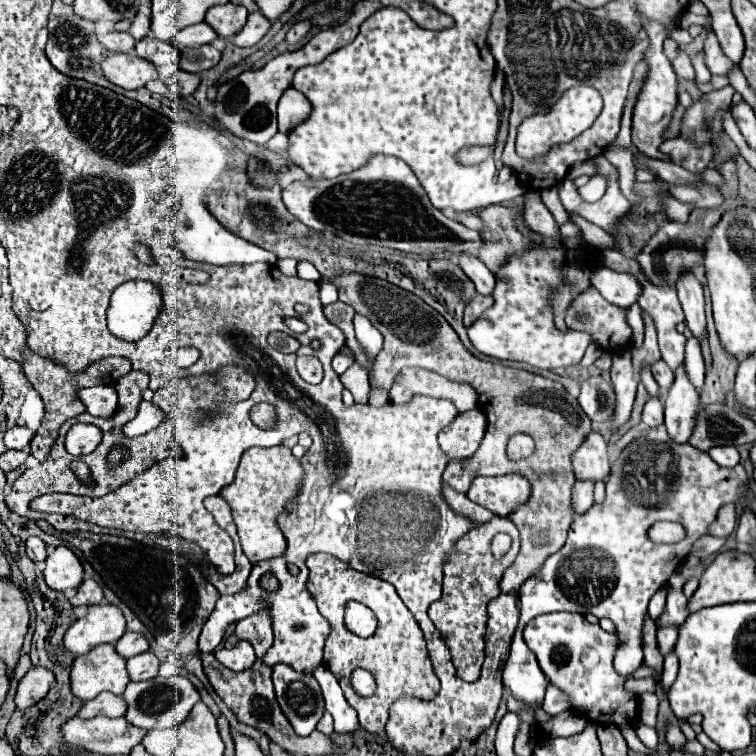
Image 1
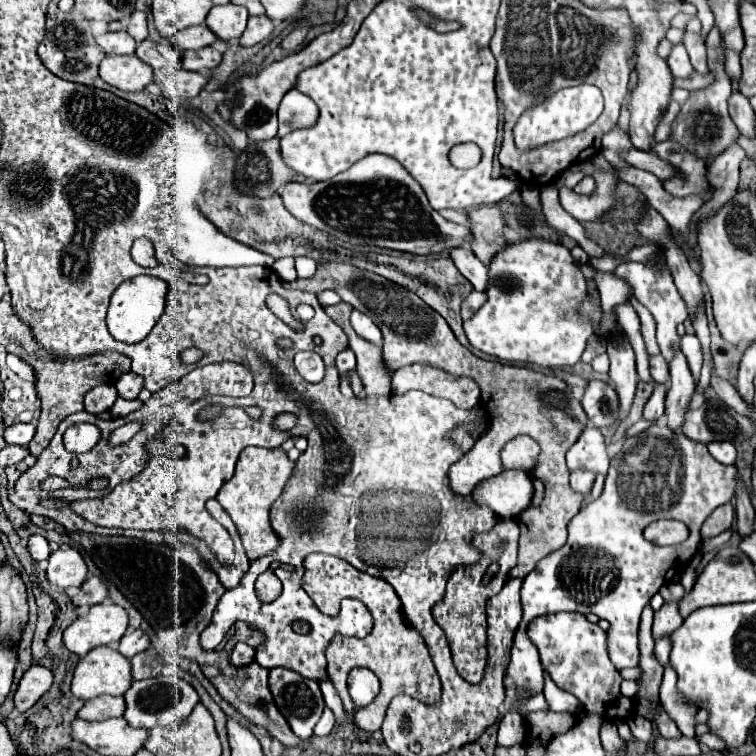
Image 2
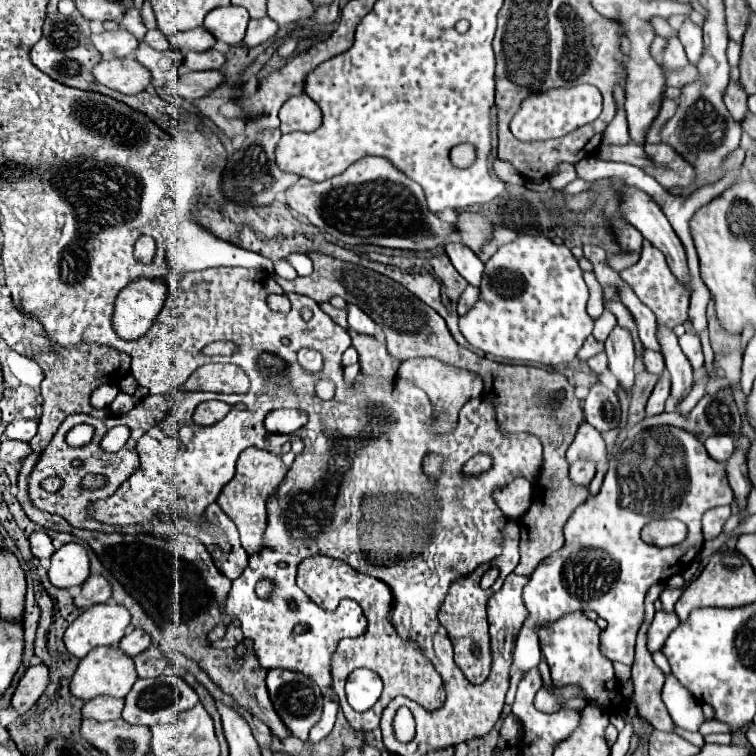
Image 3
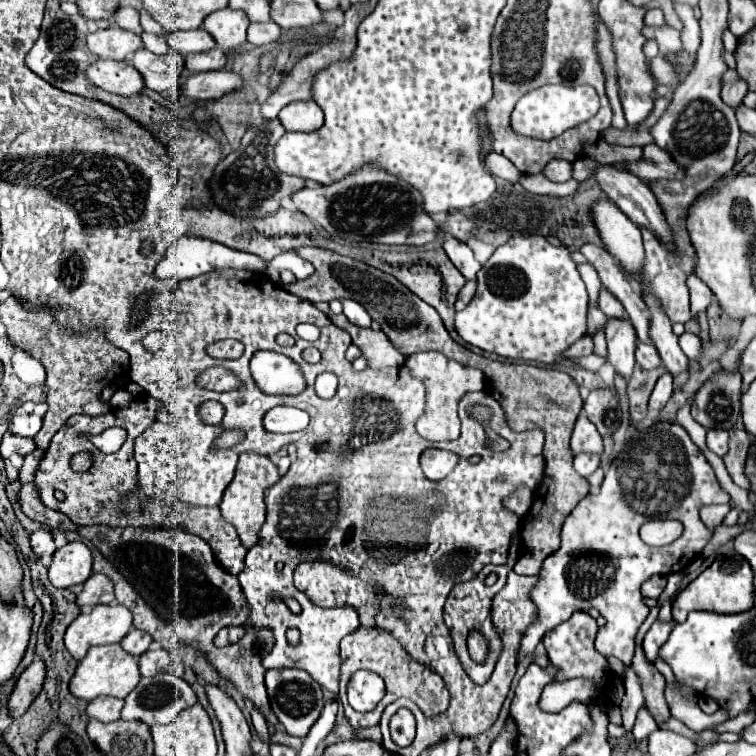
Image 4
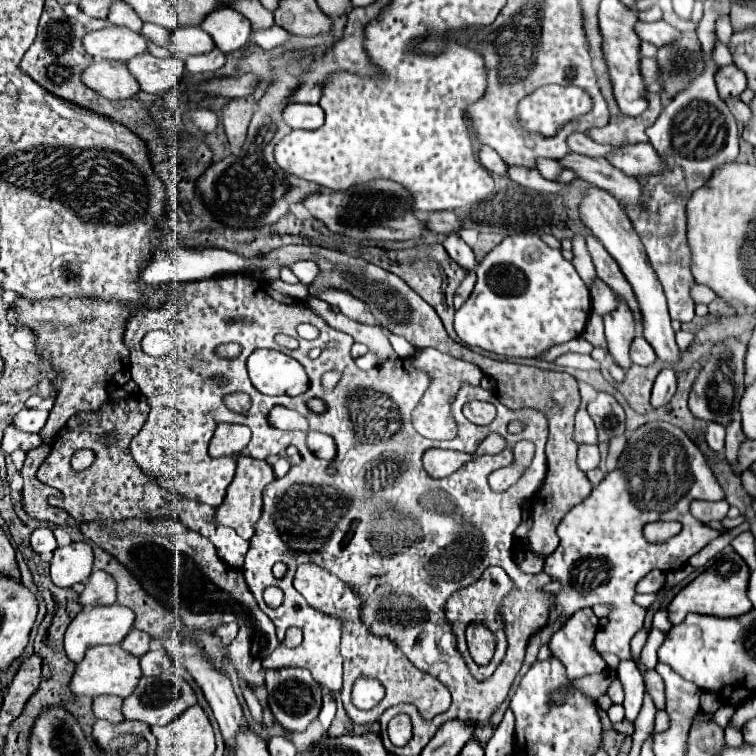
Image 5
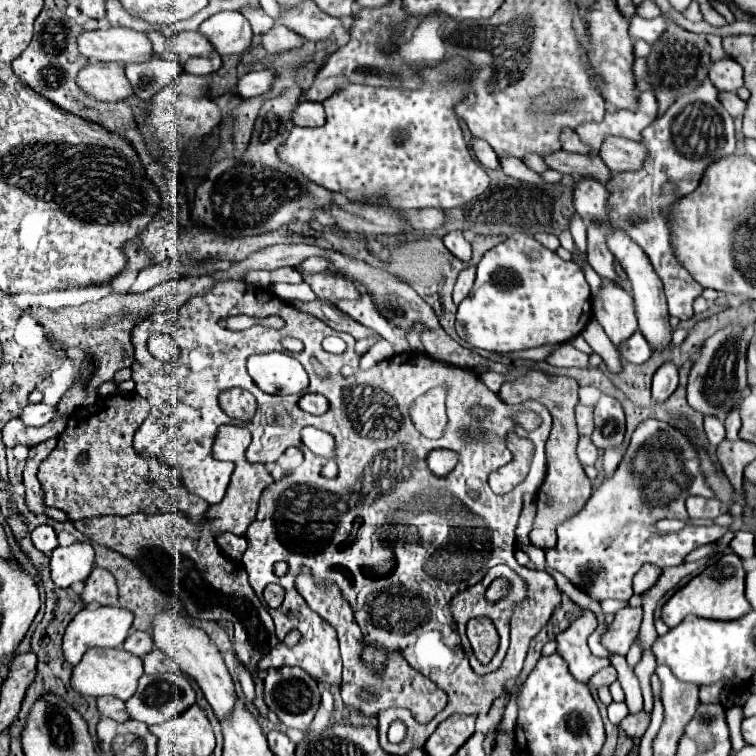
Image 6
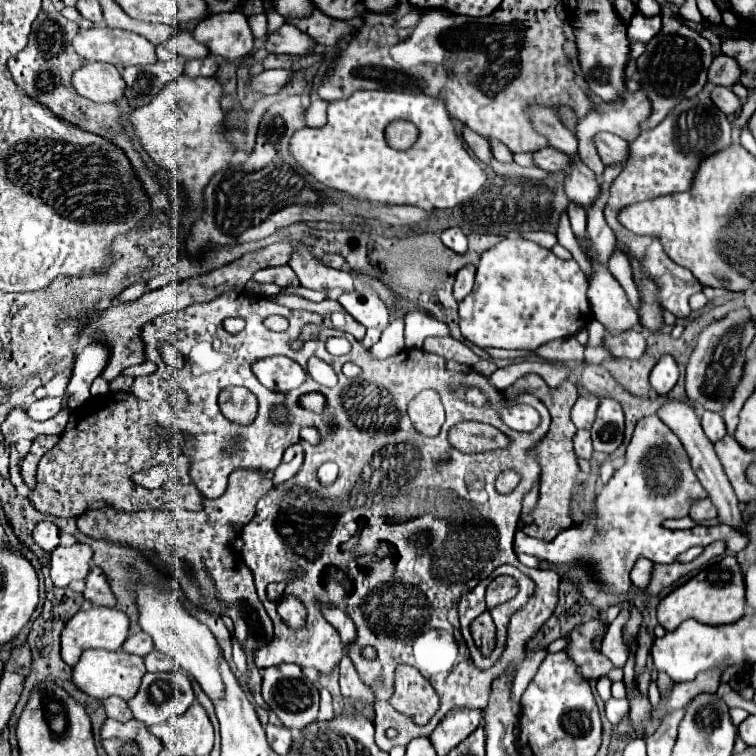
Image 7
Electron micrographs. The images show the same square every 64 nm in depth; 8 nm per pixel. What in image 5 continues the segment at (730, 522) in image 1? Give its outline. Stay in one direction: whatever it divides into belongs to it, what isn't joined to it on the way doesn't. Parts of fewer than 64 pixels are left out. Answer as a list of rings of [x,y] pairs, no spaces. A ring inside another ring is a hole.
[[[696,500],[692,502],[692,514],[708,524],[712,520],[724,520],[726,518],[726,512],[728,512],[728,502],[726,500],[720,500],[720,502],[702,502],[702,500]]]

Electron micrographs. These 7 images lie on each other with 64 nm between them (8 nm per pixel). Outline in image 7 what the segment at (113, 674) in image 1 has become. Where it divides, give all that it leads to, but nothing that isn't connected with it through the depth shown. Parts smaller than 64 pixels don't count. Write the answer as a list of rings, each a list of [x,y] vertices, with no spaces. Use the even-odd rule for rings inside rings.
[[[84,650],[80,656],[80,662],[74,666],[72,680],[74,684],[86,692],[92,698],[104,700],[110,696],[120,696],[124,700],[130,700],[136,696],[136,690],[140,686],[142,676],[146,674],[144,660],[134,654],[126,654],[124,650]]]

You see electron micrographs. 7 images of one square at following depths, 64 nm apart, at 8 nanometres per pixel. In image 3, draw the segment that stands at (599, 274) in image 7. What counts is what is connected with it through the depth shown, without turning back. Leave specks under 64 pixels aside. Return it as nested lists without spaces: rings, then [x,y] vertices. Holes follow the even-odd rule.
[[[616,326],[606,340],[606,354],[610,360],[610,372],[618,378],[620,386],[630,394],[634,384],[634,344],[628,330]]]

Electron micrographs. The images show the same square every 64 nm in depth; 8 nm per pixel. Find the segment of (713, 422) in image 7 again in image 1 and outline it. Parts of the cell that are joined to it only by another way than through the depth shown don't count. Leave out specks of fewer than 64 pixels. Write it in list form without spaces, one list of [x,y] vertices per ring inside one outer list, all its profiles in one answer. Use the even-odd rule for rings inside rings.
[[[718,446],[718,448],[712,448],[710,452],[710,458],[724,466],[724,468],[734,468],[738,462],[740,462],[740,454],[734,446]]]

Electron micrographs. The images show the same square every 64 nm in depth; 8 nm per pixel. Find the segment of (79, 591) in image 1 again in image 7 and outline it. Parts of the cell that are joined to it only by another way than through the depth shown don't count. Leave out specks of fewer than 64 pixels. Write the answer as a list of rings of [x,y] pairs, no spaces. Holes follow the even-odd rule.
[[[94,566],[86,578],[86,590],[84,590],[84,598],[90,600],[94,606],[108,606],[114,608],[116,606],[116,598],[114,592],[110,588],[110,582],[106,578],[106,574],[102,572],[102,568]]]

